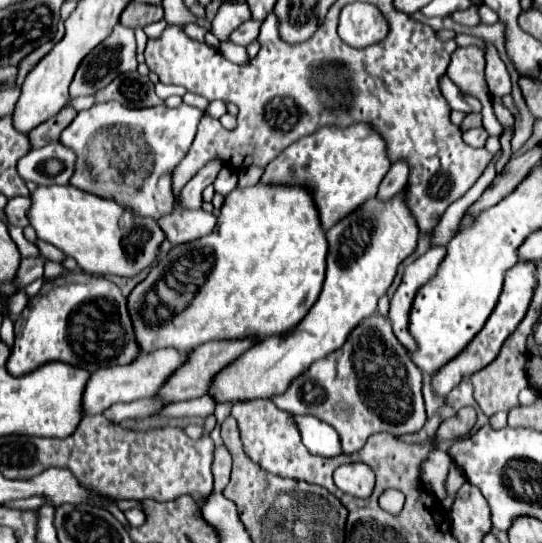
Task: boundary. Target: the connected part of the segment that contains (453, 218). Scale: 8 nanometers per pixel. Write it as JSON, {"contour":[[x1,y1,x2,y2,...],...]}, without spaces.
{"contour":[[499,154,495,156,493,164,487,168,487,172,473,184,473,188,471,188,463,198,459,198,457,202,453,202,451,208,443,214,441,222,437,224,437,228,435,228,433,234,431,234,431,244,433,244,433,246,445,246,445,244,457,234,459,224,461,224,461,218,465,216,465,210,467,210,477,198,481,198,481,194,483,194,483,192,487,190,487,186,493,182,497,158,499,158]]}

